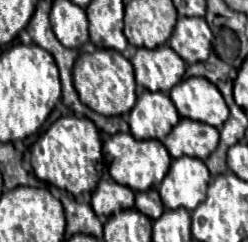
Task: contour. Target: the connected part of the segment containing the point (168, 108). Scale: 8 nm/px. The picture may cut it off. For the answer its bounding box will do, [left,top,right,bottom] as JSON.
[129,92,179,140]

